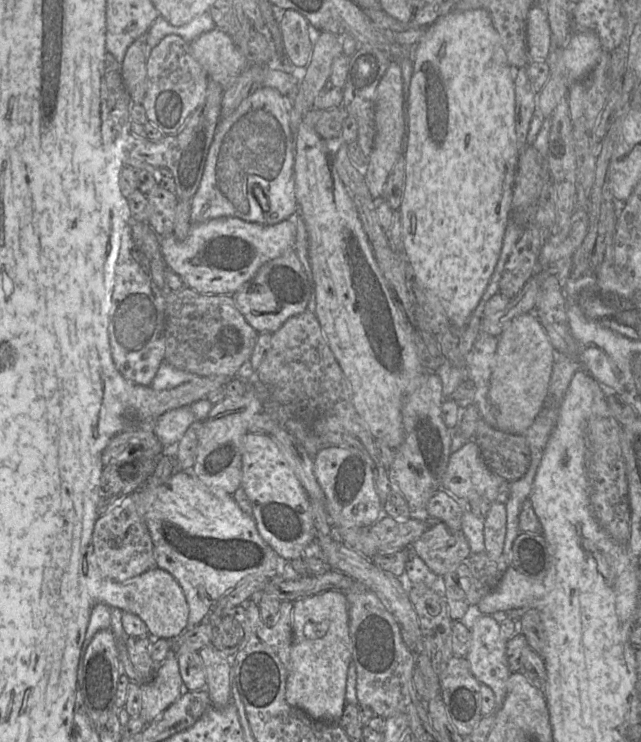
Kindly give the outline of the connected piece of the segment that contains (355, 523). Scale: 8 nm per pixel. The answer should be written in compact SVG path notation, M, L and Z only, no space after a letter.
M327 447L314 456L313 469L325 494L325 509L333 528L370 527L378 521L384 506L376 491L373 463L367 453L353 447Z

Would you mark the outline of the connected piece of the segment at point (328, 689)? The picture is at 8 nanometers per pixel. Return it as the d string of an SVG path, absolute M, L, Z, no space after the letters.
M329 589L293 603L290 672L285 700L312 719L339 724L343 715L348 667L352 661L345 592Z

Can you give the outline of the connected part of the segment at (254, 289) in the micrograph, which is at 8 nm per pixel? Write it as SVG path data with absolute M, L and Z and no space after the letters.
M295 246L262 265L255 276L232 295L246 321L258 333L274 333L291 317L307 310L310 286Z

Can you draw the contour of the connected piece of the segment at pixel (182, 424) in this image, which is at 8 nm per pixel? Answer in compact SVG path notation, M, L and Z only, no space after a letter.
M190 406L172 409L156 419L153 433L163 447L176 446L195 420Z

